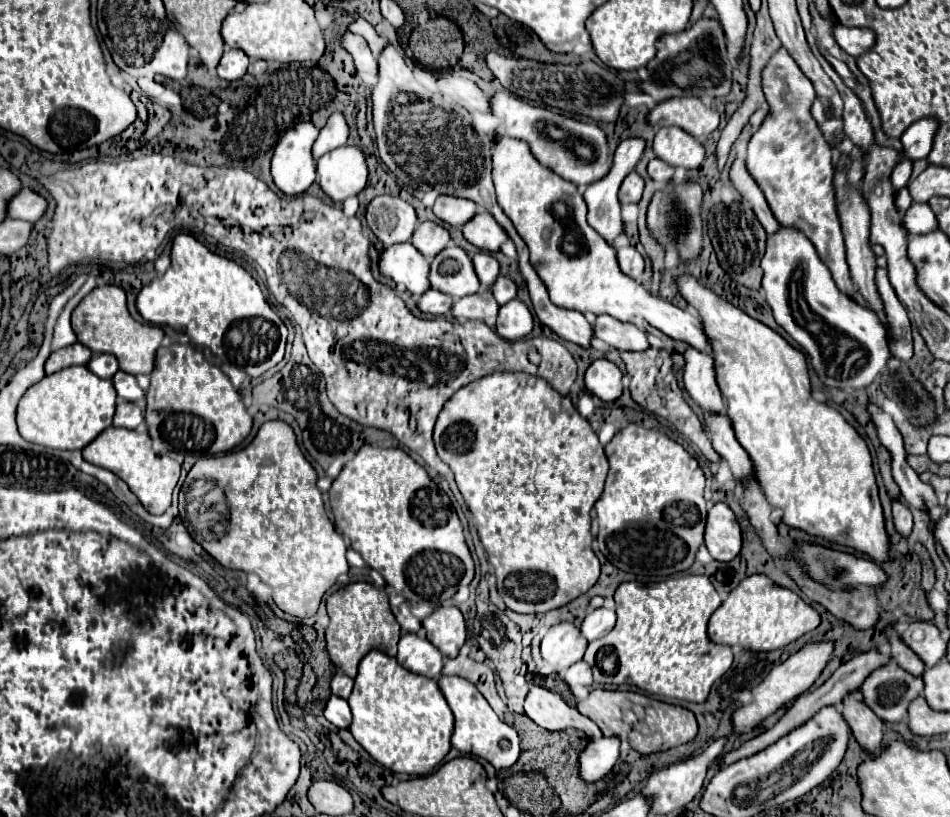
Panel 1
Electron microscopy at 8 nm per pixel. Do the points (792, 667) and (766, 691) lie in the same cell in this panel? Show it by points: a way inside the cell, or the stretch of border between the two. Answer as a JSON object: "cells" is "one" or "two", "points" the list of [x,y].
{"cells":"one","points":[[779,684]]}

